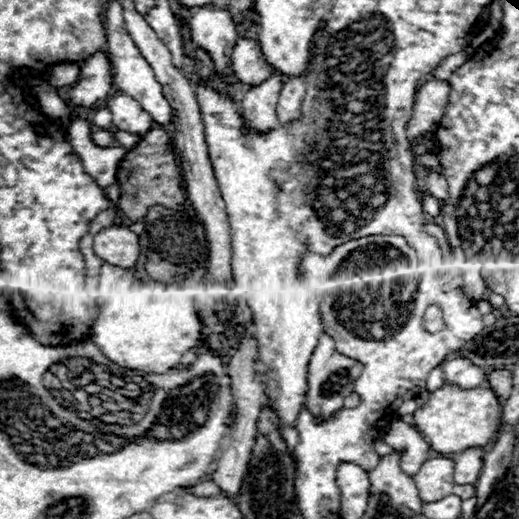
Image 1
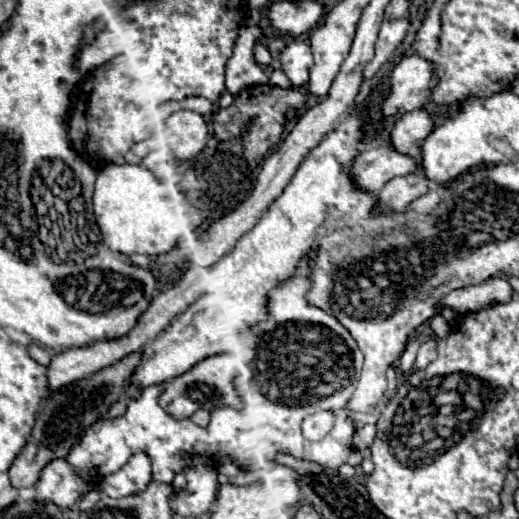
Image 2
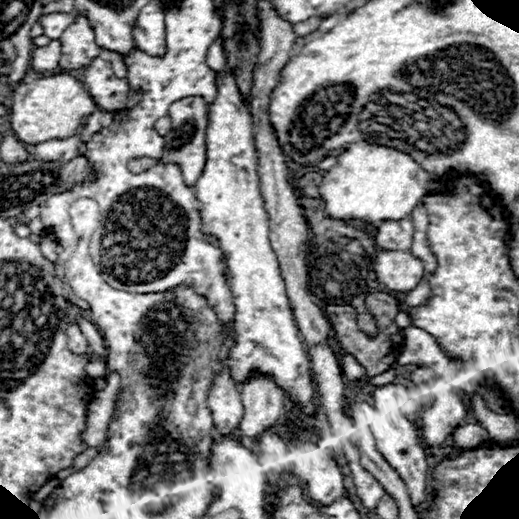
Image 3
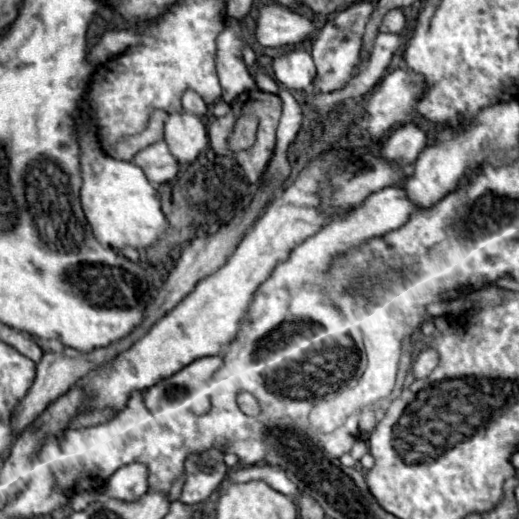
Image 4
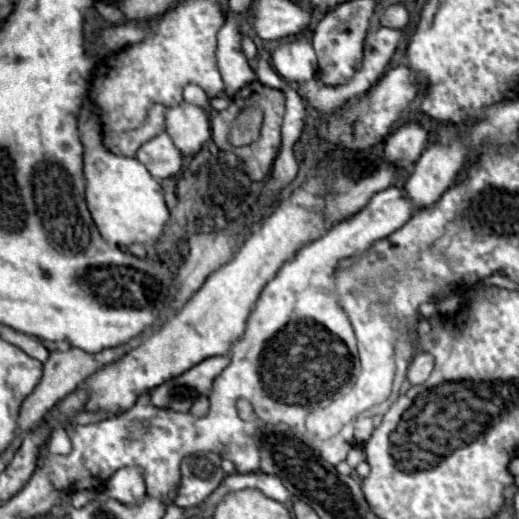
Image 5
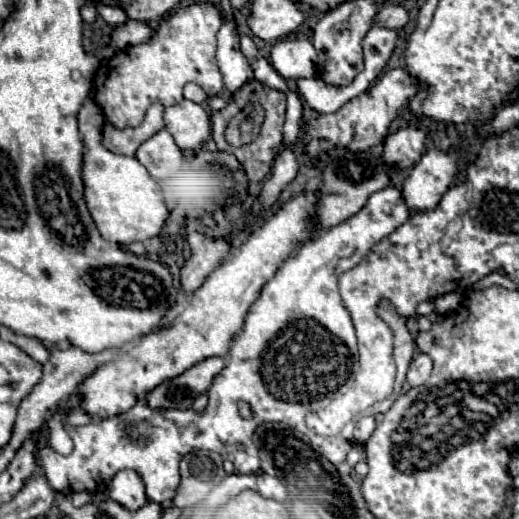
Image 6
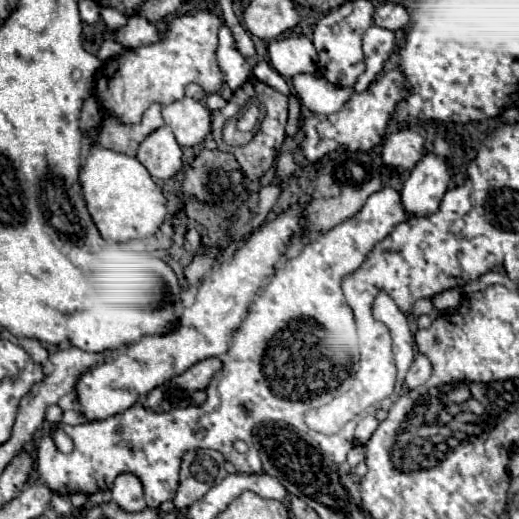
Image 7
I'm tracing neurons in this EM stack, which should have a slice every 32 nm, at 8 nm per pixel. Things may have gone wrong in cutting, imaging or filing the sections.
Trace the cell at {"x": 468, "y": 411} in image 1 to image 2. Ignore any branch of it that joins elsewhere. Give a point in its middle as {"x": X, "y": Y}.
{"x": 247, "y": 516}

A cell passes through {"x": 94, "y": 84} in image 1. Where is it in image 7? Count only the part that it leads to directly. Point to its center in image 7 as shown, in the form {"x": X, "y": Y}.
{"x": 270, "y": 14}

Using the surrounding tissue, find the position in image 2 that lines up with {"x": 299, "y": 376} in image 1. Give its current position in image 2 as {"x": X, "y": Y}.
{"x": 190, "y": 357}

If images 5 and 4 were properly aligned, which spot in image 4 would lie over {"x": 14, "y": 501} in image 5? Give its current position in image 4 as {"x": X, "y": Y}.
{"x": 13, "y": 505}

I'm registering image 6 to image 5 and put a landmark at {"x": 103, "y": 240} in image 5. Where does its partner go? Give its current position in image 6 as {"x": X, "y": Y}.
{"x": 103, "y": 240}

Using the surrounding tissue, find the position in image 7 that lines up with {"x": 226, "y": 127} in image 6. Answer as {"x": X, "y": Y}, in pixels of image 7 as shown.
{"x": 226, "y": 127}

